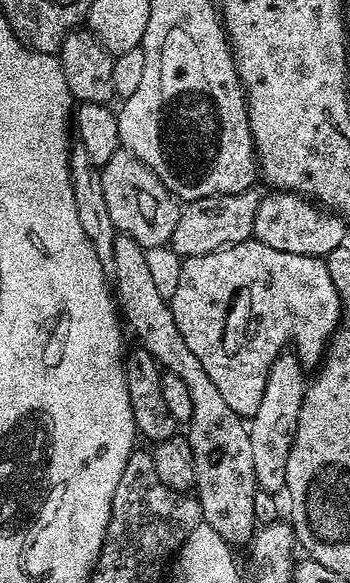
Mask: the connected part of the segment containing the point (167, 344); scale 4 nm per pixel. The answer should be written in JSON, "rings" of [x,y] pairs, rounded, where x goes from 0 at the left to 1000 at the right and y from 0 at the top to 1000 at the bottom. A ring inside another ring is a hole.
{"rings":[[[334,403],[326,415],[326,463],[314,468],[314,480],[326,489],[326,515],[337,523],[340,540],[360,557],[363,568],[369,563],[389,575],[386,588],[397,595],[414,597],[471,640],[520,648],[520,655],[531,655],[531,664],[543,669],[543,684],[554,690],[554,710],[537,719],[531,750],[543,772],[551,774],[554,813],[560,815],[554,849],[571,861],[580,897],[611,902],[611,909],[623,909],[623,916],[634,916],[634,923],[649,933],[706,935],[737,904],[726,882],[726,854],[737,842],[737,832],[726,813],[726,784],[714,774],[709,727],[689,714],[669,710],[669,703],[657,703],[657,695],[634,684],[634,676],[611,662],[611,655],[600,655],[600,642],[589,642],[577,621],[566,621],[566,614],[554,614],[543,593],[531,593],[531,585],[520,580],[517,569],[509,568],[509,552],[497,552],[486,516],[463,511],[463,503],[446,494],[417,451],[411,429],[409,422],[383,415],[383,408]]]}

